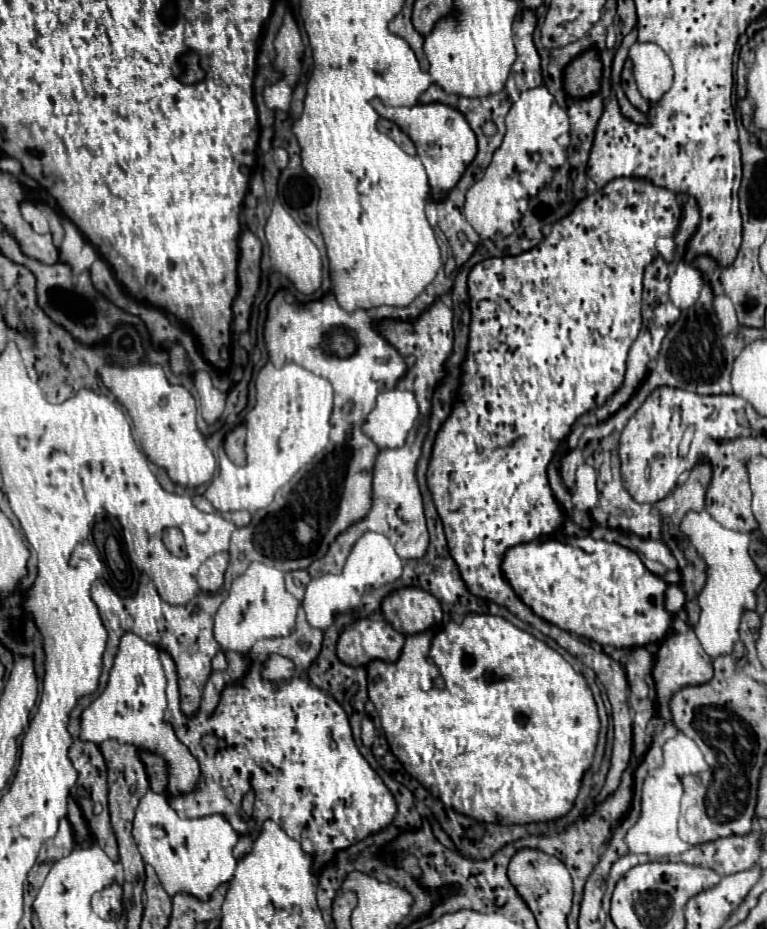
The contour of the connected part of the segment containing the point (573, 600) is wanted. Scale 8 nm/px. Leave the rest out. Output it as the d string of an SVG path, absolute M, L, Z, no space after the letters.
M541 535L529 543L519 543L519 545L513 545L507 549L505 557L503 557L503 563L501 563L501 571L503 571L503 577L509 581L509 585L513 587L513 591L517 593L517 597L533 609L533 613L545 621L549 621L551 625L559 627L559 629L565 629L569 633L575 633L575 635L581 635L585 639L591 639L591 641L597 641L599 645L611 645L611 647L619 647L619 649L629 649L629 647L643 647L647 643L657 643L661 639L667 637L669 633L669 625L671 625L671 613L665 611L663 607L663 593L665 593L665 587L667 583L653 575L651 571L647 571L647 567L641 563L639 555L617 545L617 543L607 543L607 541L595 541L593 537L567 537L567 535Z

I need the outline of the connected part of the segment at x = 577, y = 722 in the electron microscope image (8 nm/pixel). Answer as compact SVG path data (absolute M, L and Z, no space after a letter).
M469 613L461 623L449 621L439 631L423 631L405 637L403 651L395 663L369 663L367 665L367 681L369 681L369 699L373 701L381 727L385 731L387 743L393 755L403 763L405 771L415 777L423 787L427 787L435 797L439 797L447 807L465 813L477 821L499 823L499 825L525 825L525 823L541 823L551 821L565 815L579 793L581 777L589 769L593 761L593 753L597 747L599 733L599 715L591 689L587 689L587 681L581 673L577 673L555 649L547 643L539 641L527 631L517 629L503 617L495 615L479 615Z

